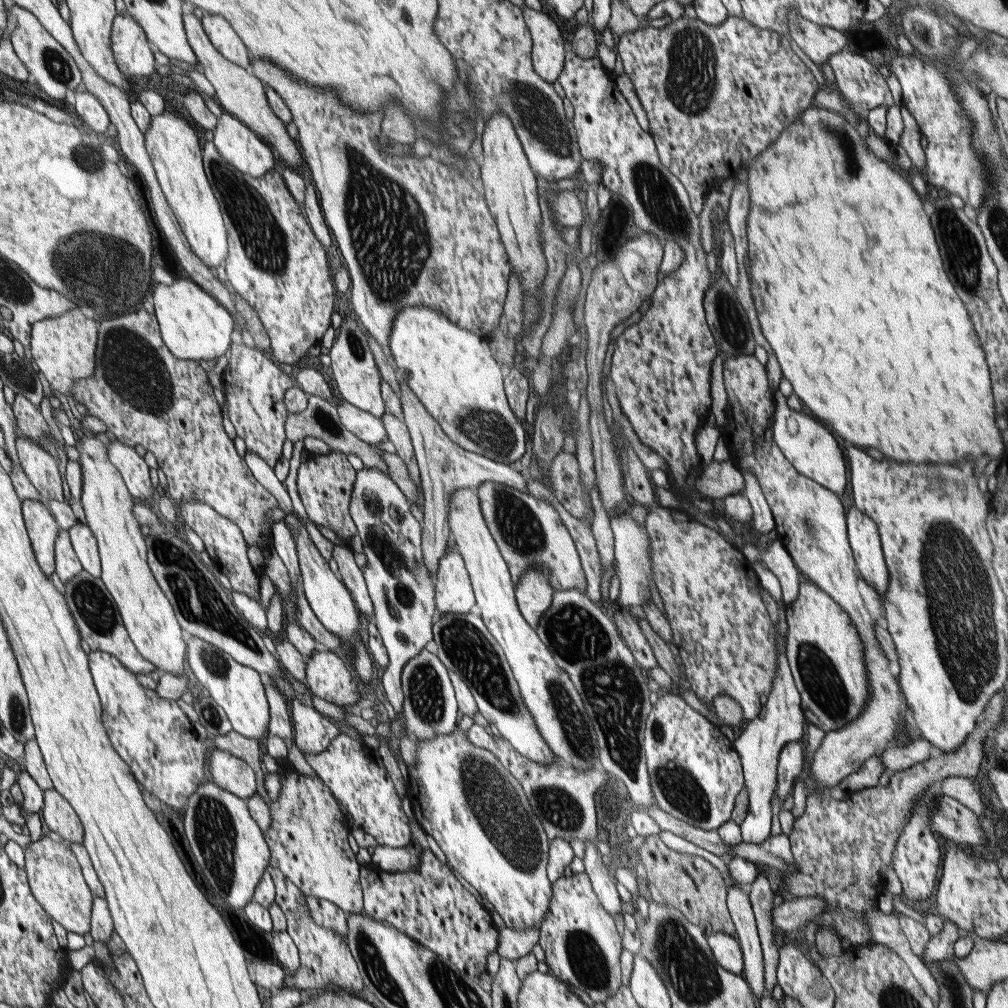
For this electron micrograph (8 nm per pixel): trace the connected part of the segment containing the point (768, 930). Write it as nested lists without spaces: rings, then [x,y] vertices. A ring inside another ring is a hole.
[[[759,872],[761,876],[755,878],[755,882],[747,888],[751,902],[755,902],[753,908],[753,916],[755,916],[755,926],[757,926],[757,934],[759,934],[759,942],[761,942],[761,952],[763,952],[763,982],[765,982],[765,994],[763,998],[771,998],[771,990],[777,984],[777,964],[779,964],[779,948],[775,948],[773,942],[773,904],[769,904],[773,900],[773,892],[769,890],[769,878],[765,878],[763,872]]]

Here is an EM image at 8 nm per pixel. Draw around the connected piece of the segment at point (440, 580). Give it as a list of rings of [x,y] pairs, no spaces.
[[[449,548],[439,560],[435,574],[435,612],[443,614],[467,614],[475,604],[469,572],[457,548]]]

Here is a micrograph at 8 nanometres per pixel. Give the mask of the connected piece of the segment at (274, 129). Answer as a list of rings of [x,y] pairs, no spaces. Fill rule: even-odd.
[[[185,12],[183,16],[183,24],[185,24],[185,34],[187,34],[187,40],[189,40],[189,46],[193,46],[195,54],[197,54],[197,60],[201,60],[201,72],[205,74],[205,78],[213,84],[215,88],[215,98],[219,102],[219,108],[225,112],[225,114],[233,114],[237,120],[245,122],[245,126],[253,128],[257,134],[261,134],[261,138],[265,138],[265,142],[269,142],[269,146],[273,146],[273,152],[279,154],[279,160],[287,162],[291,168],[303,168],[303,154],[301,150],[297,150],[293,138],[287,136],[287,130],[285,130],[285,122],[279,120],[275,116],[275,112],[271,110],[269,102],[267,102],[267,96],[265,96],[265,86],[263,82],[255,76],[255,74],[247,74],[245,68],[241,68],[239,64],[233,64],[233,62],[227,62],[215,48],[213,44],[209,42],[203,26],[201,26],[201,20],[197,20],[193,14]]]

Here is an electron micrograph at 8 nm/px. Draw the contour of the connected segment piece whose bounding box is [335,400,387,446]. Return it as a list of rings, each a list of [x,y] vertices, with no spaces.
[[[343,400],[337,402],[335,410],[337,410],[337,416],[339,416],[341,424],[351,434],[355,434],[359,440],[363,440],[363,442],[373,446],[373,444],[377,444],[377,442],[387,438],[381,418],[375,418],[369,412],[363,412],[363,410],[359,410],[359,408],[343,402]]]

